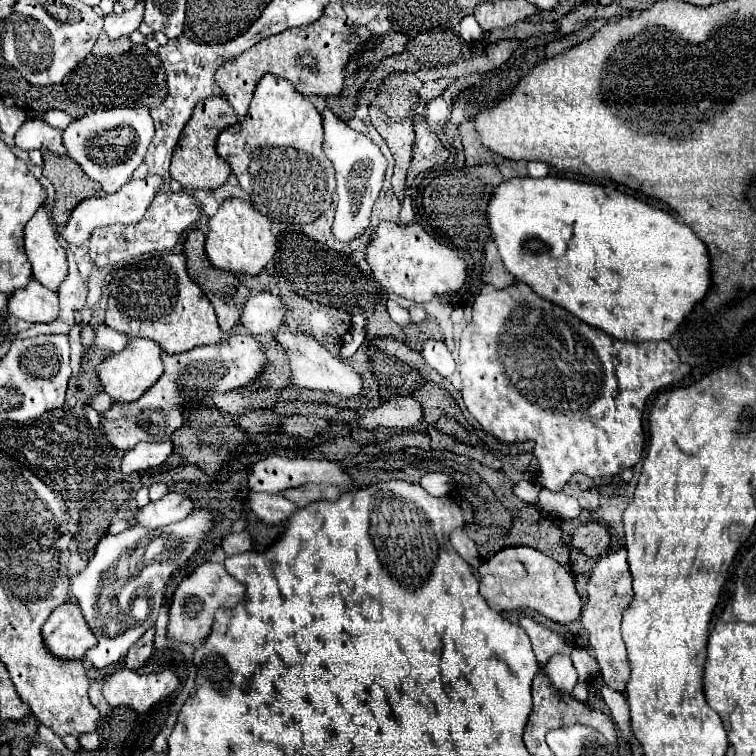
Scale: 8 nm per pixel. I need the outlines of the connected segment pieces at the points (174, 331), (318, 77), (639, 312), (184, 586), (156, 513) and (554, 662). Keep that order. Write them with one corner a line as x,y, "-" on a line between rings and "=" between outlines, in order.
160,253
148,259
136,261
132,265
126,265
114,273
108,289
110,289
110,297
108,297
108,309
106,309
106,323
130,339
148,337
160,343
160,347
166,353
184,353
198,345
212,345
220,341
222,331
216,323
214,307
210,305
208,297
200,291
200,287
194,285
192,279
188,277
186,257
182,253
=
334,3
328,5
324,9
324,15
312,25
290,29
280,35
274,35
272,39
264,39
240,57
224,63
216,71
216,81
222,87
224,97
230,101
234,111
242,117
247,114
252,93
260,77
268,73
292,81
304,97
318,97
320,85
344,85
344,67
354,55
354,37
372,37
372,33
360,23
350,23
346,19
344,9
338,3
=
544,177
544,179
512,179
502,183
490,203
488,203
488,223
490,231
494,235
494,241
498,245
500,257
506,265
506,269
516,277
516,281
528,283
540,297
546,297
554,305
564,307
566,311
572,311
580,321
586,325
594,325
596,329
620,339
620,341
632,341
632,343
642,343
642,341
668,341
672,333
684,323
684,319
694,311
694,307
708,295
708,285
712,285
712,273
710,273
710,257
708,257
708,247
704,247
704,241
688,229
682,221
678,221
672,213
656,209
628,193
622,193
614,187
602,187
596,183
584,183
584,181
570,181
570,179
560,179
560,177
=
202,563
196,567
192,575
188,575
176,589
170,605
170,623
168,623
168,637
174,641
186,641
192,645
204,643
204,637
212,631
214,613
218,609
228,609
236,605
244,597
244,585
236,581
224,565
220,563
=
168,493
160,501
142,507
136,513
136,525
142,525
146,529
160,529
184,519
192,513
192,509
194,503
190,497
184,497
182,493
=
554,655
548,665
546,665
546,673
552,681
552,685
558,689
558,691
564,691
564,693
572,693
574,685
576,685
576,669
572,665
572,659
568,655

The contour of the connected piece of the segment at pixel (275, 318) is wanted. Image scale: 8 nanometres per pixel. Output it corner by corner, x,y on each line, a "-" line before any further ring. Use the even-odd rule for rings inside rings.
262,291
254,293
246,301
240,321
252,335
264,335
280,329
280,325
286,325
284,317
286,317
284,303
280,299
274,299
272,293

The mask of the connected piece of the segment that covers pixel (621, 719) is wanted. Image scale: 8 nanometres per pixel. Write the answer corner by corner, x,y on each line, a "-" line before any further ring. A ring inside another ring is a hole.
604,685
604,687
602,687
602,697
604,697
604,703
606,703
608,709
610,709
610,717
612,717
614,725
616,725
620,737
622,737
626,743
630,743
630,735
632,735
632,733
630,733
628,703
626,703
624,695
612,691
612,689
608,689
608,687

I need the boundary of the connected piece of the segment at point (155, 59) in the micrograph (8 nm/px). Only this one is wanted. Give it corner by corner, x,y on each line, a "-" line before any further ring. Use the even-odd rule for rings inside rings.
100,33
100,41
96,43
88,63
80,65
72,71
72,75
66,77
66,91
68,105
76,107
76,111
82,113
82,107
88,107
90,111
112,107
154,107
156,103
164,101
168,85
160,57
148,51
146,45
134,45
128,37
112,41
106,33
-
84,89
94,89
94,99
88,99

